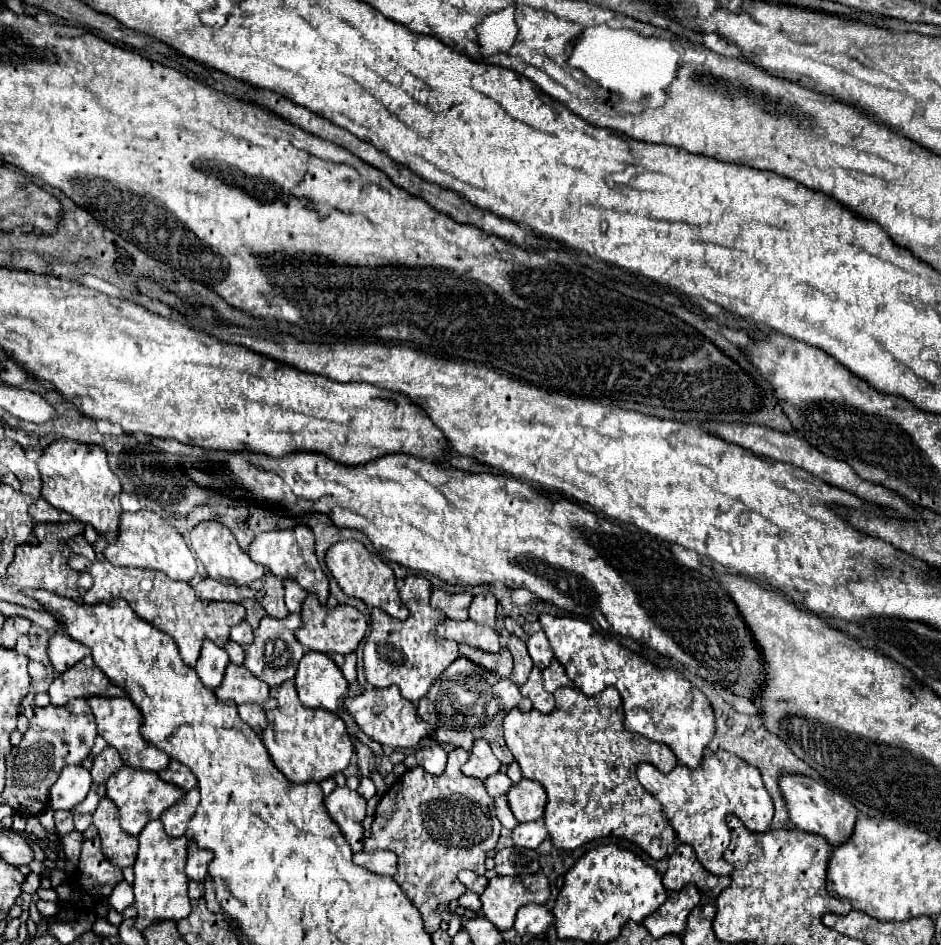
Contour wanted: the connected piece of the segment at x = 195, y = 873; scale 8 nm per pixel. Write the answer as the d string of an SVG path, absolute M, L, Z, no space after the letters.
M193 840L189 842L189 858L187 858L187 876L195 882L203 882L207 876L207 866L213 860L213 852L211 850L203 850L199 848Z

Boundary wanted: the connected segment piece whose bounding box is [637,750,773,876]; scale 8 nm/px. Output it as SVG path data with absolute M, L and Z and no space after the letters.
M723 750L707 752L701 768L695 770L677 766L669 774L663 774L651 764L639 764L637 778L643 788L663 806L675 838L681 844L693 846L703 868L717 876L727 876L733 872L733 866L723 860L723 852L729 846L729 828L725 824L725 816L739 816L739 820L753 832L765 832L773 820L773 800L761 780L761 772L739 756Z

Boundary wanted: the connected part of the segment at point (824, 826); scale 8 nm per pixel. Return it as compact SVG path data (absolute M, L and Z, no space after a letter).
M785 774L785 776L781 776L781 792L787 802L789 820L799 830L819 834L831 846L841 846L843 842L847 842L851 838L853 828L855 828L855 820L857 820L857 808L851 802L847 802L843 796L829 790L823 782L813 780L809 776Z

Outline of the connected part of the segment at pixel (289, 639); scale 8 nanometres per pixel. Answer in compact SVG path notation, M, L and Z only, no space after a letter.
M289 614L285 618L271 618L265 616L255 630L255 640L249 648L245 648L245 668L255 674L259 680L267 682L271 688L283 684L285 680L293 680L297 664L305 654L303 646L295 638L295 628L301 626L299 614Z

